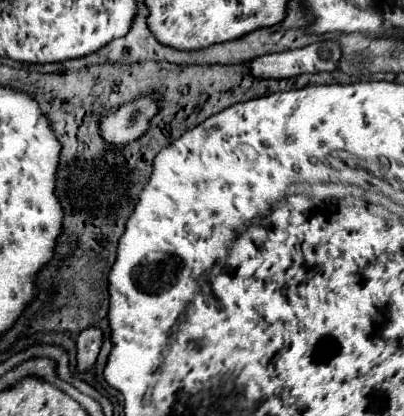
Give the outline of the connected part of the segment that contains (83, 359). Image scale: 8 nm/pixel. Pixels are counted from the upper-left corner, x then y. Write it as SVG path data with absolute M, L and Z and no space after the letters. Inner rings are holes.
M87 328L77 336L77 372L87 372L93 368L101 348L101 330Z

